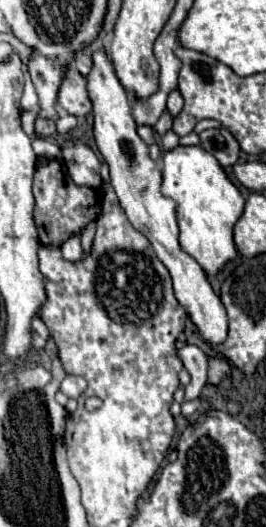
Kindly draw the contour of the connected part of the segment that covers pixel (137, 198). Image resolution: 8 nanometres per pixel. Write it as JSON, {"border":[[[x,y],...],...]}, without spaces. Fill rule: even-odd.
{"border":[[[105,52],[93,54],[93,68],[91,68],[91,74],[87,76],[87,90],[89,90],[89,98],[93,102],[93,118],[95,118],[93,134],[95,134],[99,152],[109,166],[111,186],[113,186],[129,222],[133,224],[135,230],[145,234],[145,238],[151,242],[157,258],[169,270],[173,288],[175,288],[175,298],[187,310],[189,318],[193,320],[195,328],[199,330],[199,338],[207,346],[223,344],[227,338],[225,306],[221,304],[219,296],[213,292],[201,266],[179,248],[175,202],[161,194],[161,172],[157,168],[157,162],[151,160],[151,156],[149,156],[149,146],[135,132],[137,124],[131,116],[127,92],[121,86],[121,82],[117,80],[115,72],[111,70],[111,64],[109,64]]]}

